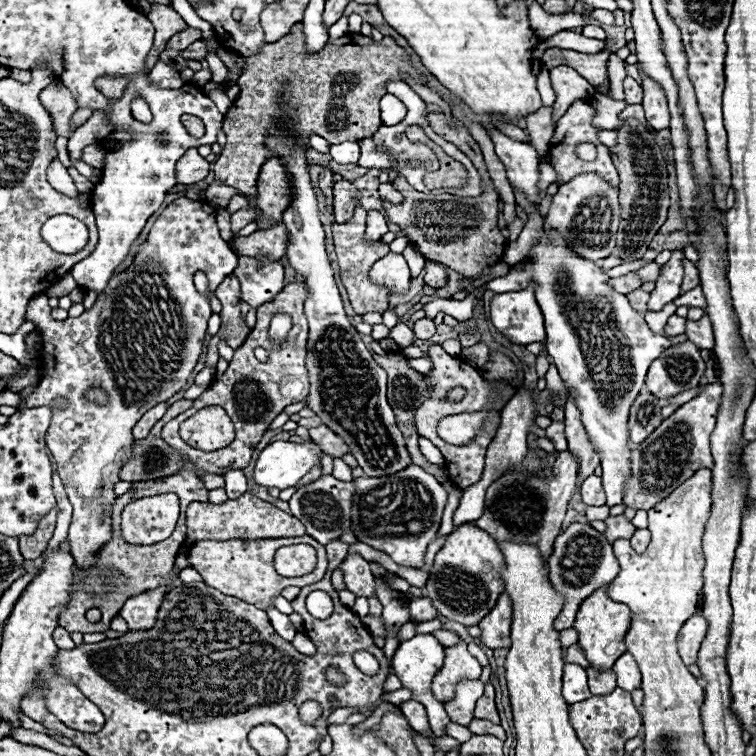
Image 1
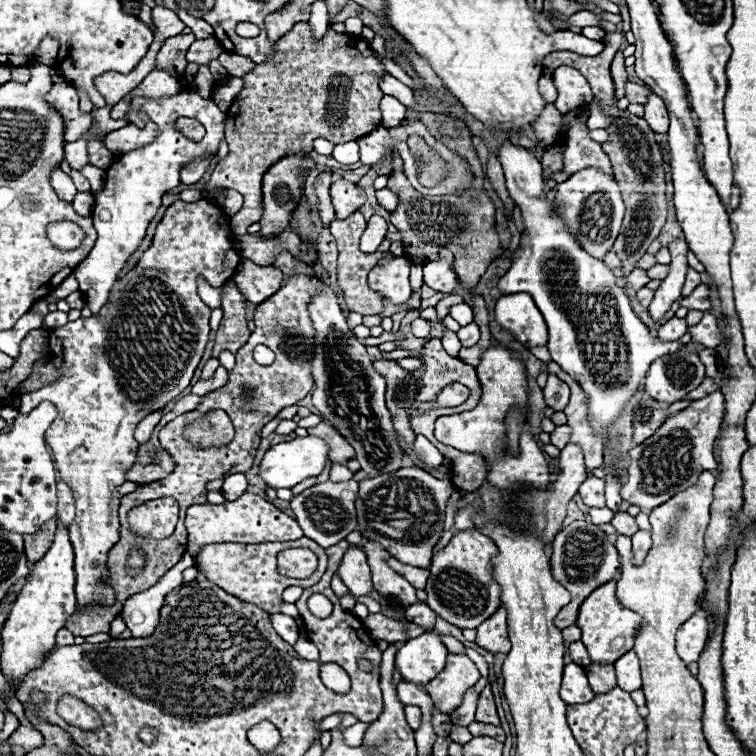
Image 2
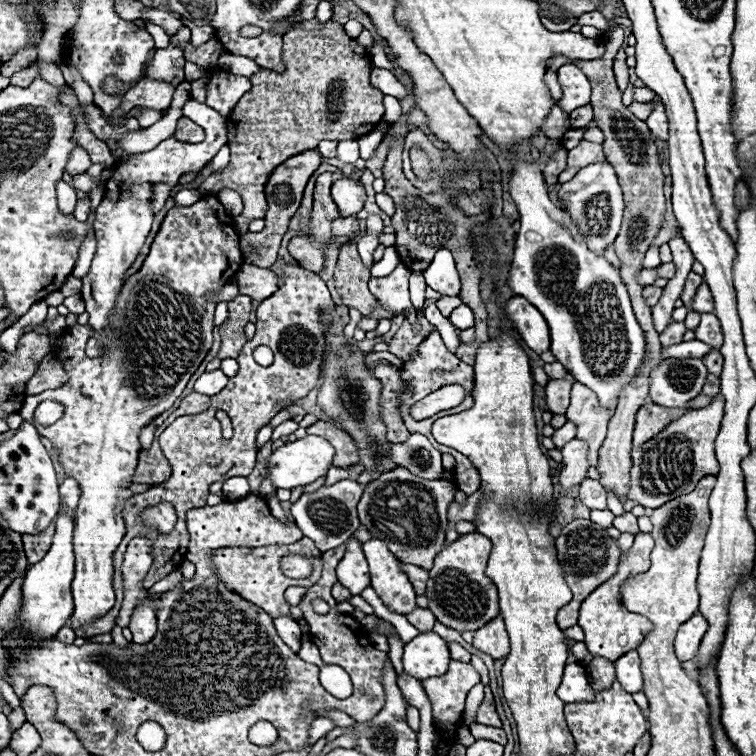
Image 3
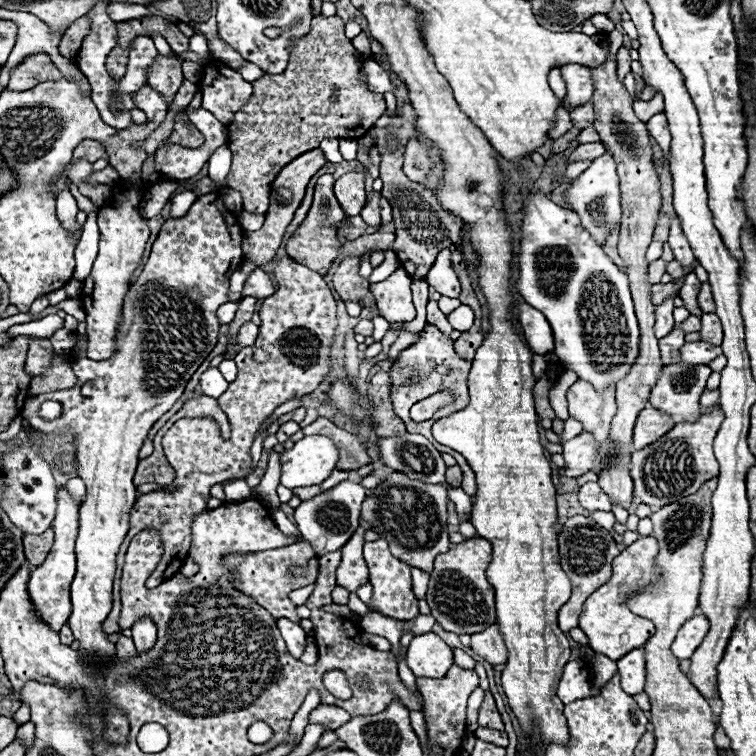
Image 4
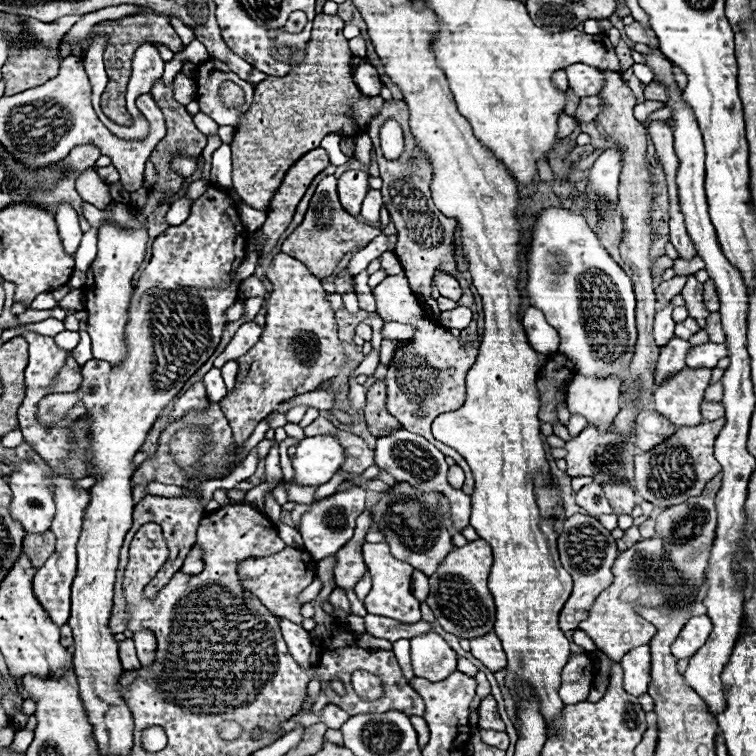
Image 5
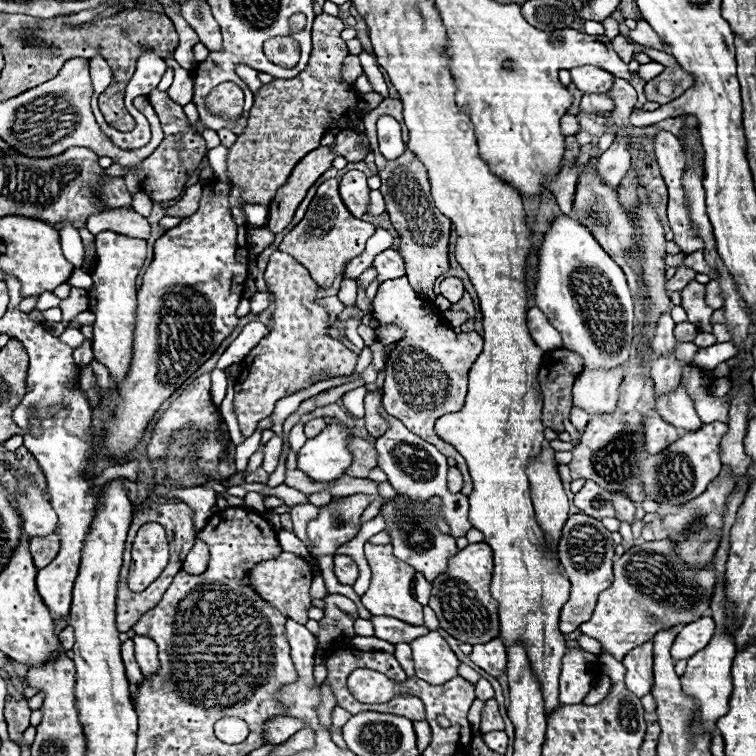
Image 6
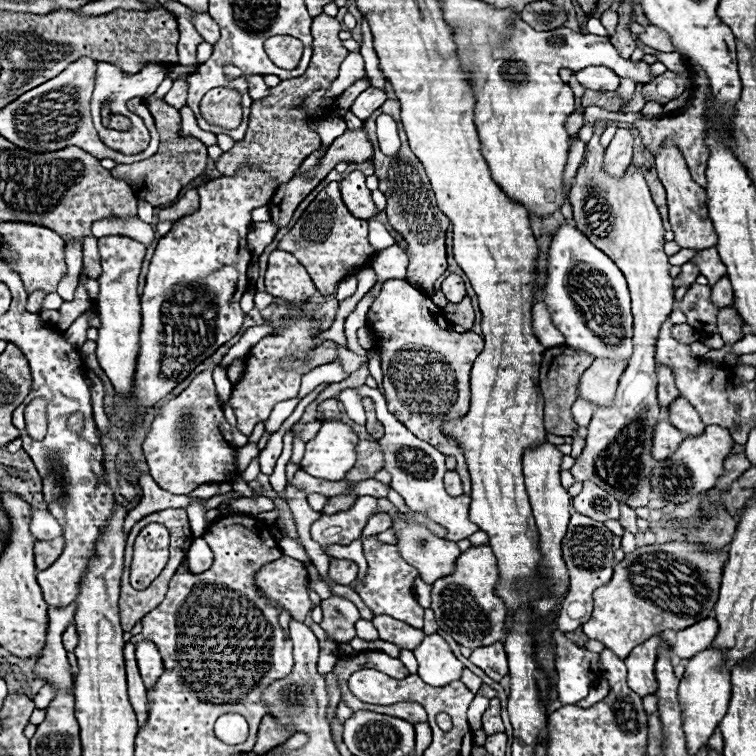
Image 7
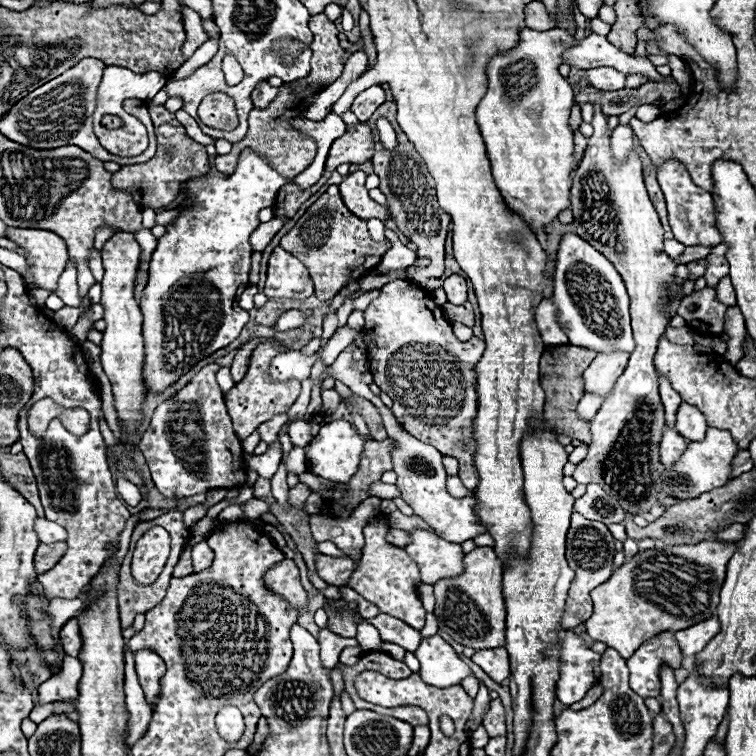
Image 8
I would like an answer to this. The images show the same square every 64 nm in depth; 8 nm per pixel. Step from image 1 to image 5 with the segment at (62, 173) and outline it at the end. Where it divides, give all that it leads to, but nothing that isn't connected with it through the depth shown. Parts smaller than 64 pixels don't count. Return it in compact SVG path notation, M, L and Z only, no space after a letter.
M64 204L58 214L56 214L56 224L58 224L58 232L60 232L60 238L62 238L62 244L64 244L64 250L66 254L70 256L76 256L76 250L80 246L80 240L82 240L82 230L78 226L78 216L76 212L72 210L72 206Z

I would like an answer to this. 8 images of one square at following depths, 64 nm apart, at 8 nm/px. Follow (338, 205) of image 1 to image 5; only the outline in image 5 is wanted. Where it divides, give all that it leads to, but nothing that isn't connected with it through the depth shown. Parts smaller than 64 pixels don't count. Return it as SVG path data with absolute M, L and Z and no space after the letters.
M348 170L338 178L338 196L342 206L352 214L358 216L362 208L362 200L368 192L368 174L362 170Z

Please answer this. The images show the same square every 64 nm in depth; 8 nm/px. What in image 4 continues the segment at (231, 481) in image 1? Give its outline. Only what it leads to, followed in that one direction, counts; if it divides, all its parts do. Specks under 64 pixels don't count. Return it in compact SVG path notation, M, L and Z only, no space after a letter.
M236 480L232 484L226 484L224 492L226 492L228 502L238 502L238 500L250 498L250 486L246 484L246 480Z

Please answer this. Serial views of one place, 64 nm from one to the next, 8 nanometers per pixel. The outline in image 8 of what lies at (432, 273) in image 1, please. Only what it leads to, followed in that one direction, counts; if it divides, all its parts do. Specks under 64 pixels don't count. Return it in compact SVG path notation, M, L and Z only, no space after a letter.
M452 274L444 280L444 292L446 292L446 298L450 304L454 306L460 306L466 302L466 280L458 274Z

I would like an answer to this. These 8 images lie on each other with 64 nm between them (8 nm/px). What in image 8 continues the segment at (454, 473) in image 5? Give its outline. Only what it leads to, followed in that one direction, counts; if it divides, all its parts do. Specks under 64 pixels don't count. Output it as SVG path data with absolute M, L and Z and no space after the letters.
M450 476L448 478L448 492L452 496L476 496L476 490L468 490L458 476Z

